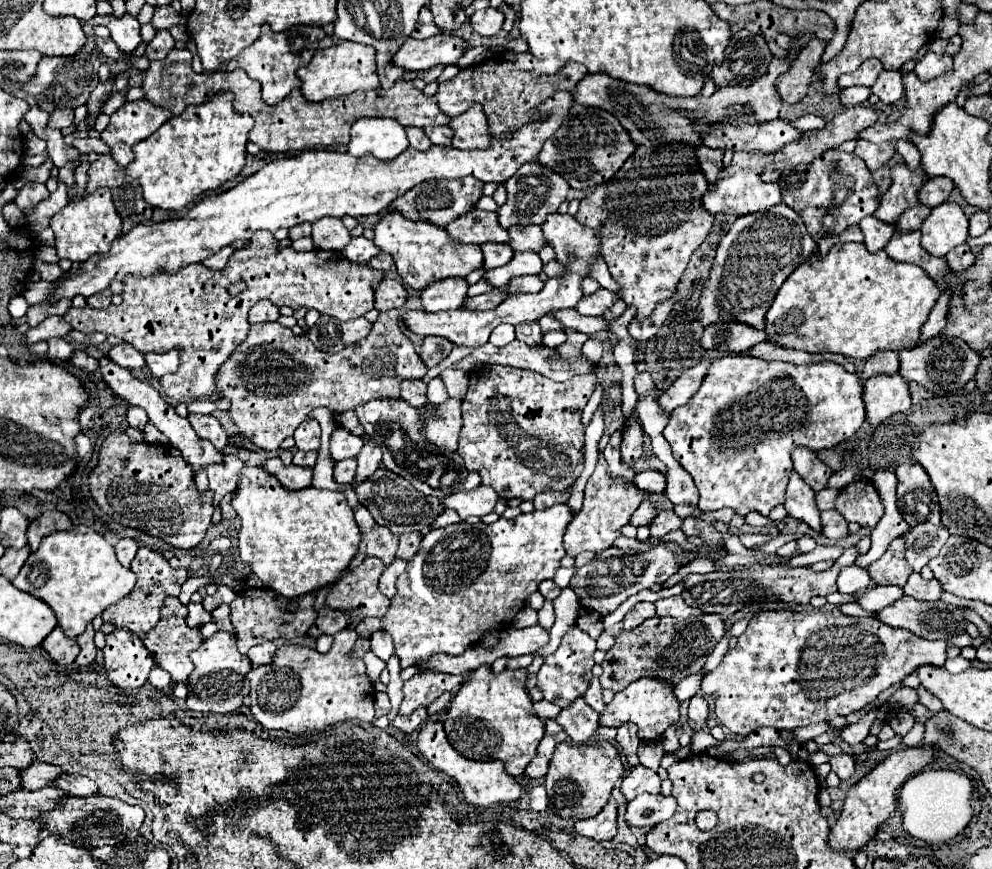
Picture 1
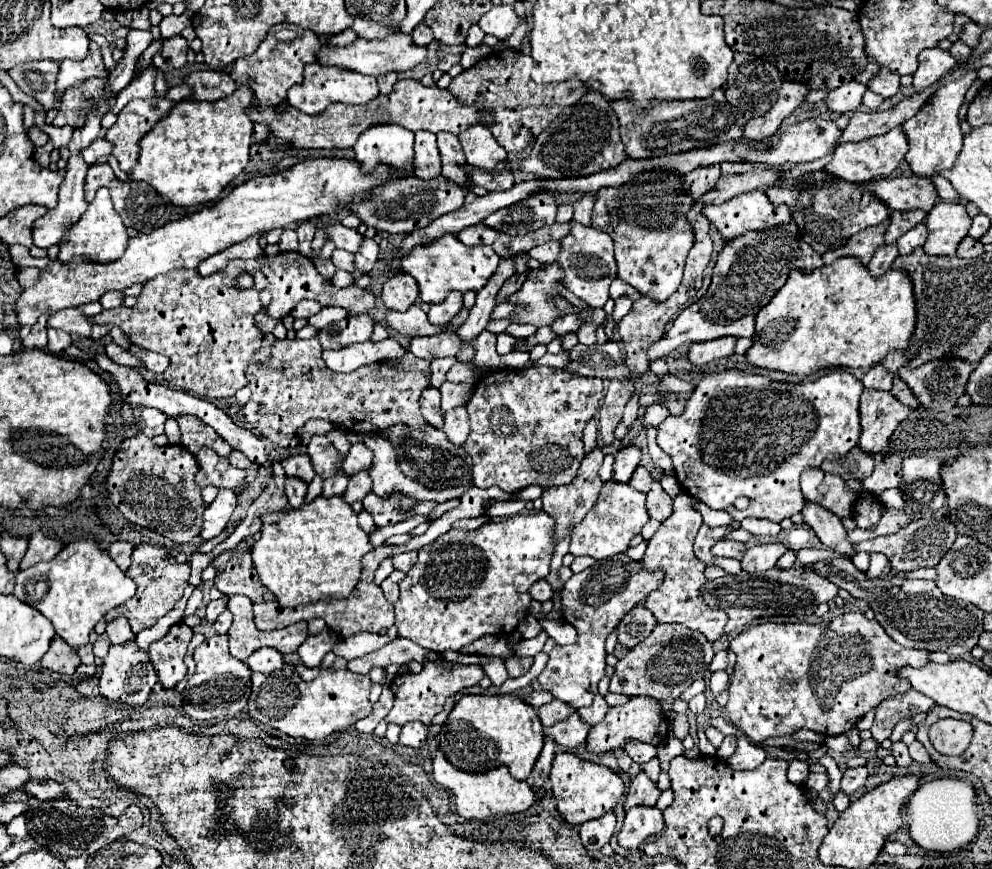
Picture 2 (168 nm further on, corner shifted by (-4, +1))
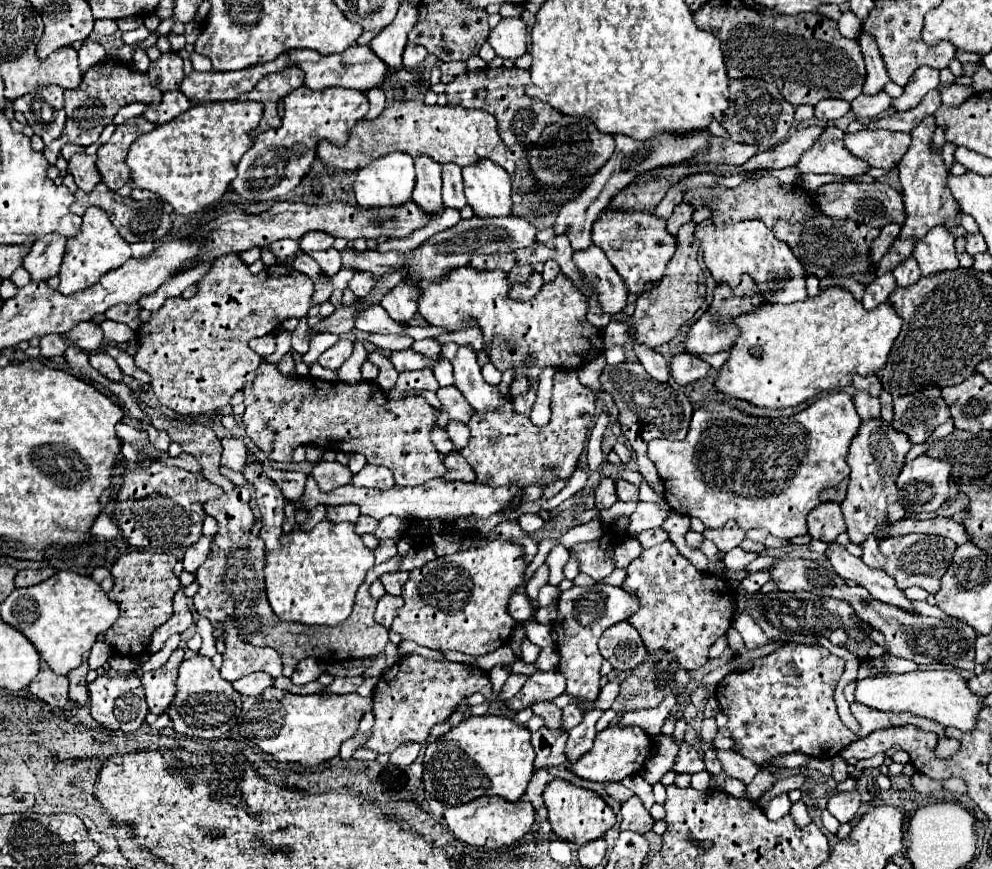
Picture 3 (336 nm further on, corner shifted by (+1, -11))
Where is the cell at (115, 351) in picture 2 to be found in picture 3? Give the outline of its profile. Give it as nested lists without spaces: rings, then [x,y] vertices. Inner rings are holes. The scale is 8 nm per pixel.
[[[95,352],[95,354],[91,354],[89,356],[89,364],[101,374],[101,376],[105,376],[105,378],[109,378],[109,380],[113,380],[113,382],[119,382],[121,380],[121,370],[117,368],[117,362],[109,356],[109,354],[105,354],[105,352]]]

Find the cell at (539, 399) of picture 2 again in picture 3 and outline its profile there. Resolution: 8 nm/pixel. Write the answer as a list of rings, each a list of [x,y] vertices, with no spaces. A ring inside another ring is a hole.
[[[557,370],[555,380],[553,380],[553,398],[551,398],[551,408],[553,416],[551,422],[545,428],[537,428],[527,416],[521,416],[513,412],[511,402],[501,408],[501,412],[475,412],[473,418],[469,420],[469,430],[471,438],[469,444],[459,450],[461,456],[469,462],[469,466],[477,472],[477,482],[481,484],[493,484],[493,488],[501,484],[553,484],[559,478],[571,478],[571,474],[577,468],[579,454],[583,452],[583,446],[587,442],[589,434],[589,424],[595,416],[595,396],[591,390],[587,390],[579,378],[577,370]]]

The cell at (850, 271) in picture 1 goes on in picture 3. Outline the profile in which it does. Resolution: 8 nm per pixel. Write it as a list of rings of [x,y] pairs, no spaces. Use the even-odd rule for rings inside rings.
[[[827,288],[815,298],[787,306],[763,304],[757,312],[739,316],[735,324],[741,334],[729,350],[727,362],[719,368],[719,374],[713,380],[713,388],[729,398],[747,400],[753,406],[771,410],[799,406],[821,392],[849,386],[853,374],[869,376],[881,370],[891,352],[893,340],[901,330],[901,318],[893,312],[893,308],[889,308],[889,302],[881,304],[873,312],[867,312],[861,302],[857,302],[849,292],[841,288]]]

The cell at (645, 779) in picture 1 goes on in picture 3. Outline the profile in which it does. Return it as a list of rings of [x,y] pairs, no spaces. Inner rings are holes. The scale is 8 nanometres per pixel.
[[[637,796],[629,798],[623,806],[621,806],[621,824],[619,828],[621,830],[631,830],[631,832],[637,832],[637,834],[647,834],[653,826],[653,818],[651,814],[643,808],[641,800]]]

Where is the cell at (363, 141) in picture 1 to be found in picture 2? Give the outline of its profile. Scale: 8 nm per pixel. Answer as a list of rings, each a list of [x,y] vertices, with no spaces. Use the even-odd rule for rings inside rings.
[[[376,124],[360,134],[354,152],[366,170],[374,168],[376,162],[394,168],[410,168],[414,156],[414,132],[398,124]]]

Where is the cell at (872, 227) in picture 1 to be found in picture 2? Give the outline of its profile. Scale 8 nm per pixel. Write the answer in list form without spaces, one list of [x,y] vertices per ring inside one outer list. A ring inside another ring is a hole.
[[[882,244],[876,252],[874,252],[874,256],[872,256],[872,260],[870,260],[870,272],[874,274],[874,276],[882,276],[890,266],[892,266],[892,262],[894,262],[894,258],[898,256],[898,248],[896,248],[896,244]]]

